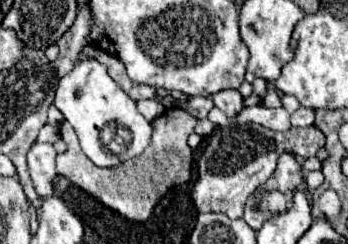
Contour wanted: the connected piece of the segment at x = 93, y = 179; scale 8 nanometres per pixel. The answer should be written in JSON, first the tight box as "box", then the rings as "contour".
{"box":[56,107,198,223],"contour":[[[172,107],[164,111],[160,117],[152,121],[152,141],[146,147],[146,151],[138,157],[134,157],[128,163],[120,163],[116,167],[96,167],[80,149],[78,137],[68,121],[60,125],[60,137],[66,141],[68,151],[56,157],[56,171],[58,175],[66,177],[72,185],[80,187],[106,207],[114,209],[128,221],[146,223],[152,215],[152,209],[156,203],[174,187],[190,181],[192,175],[192,149],[188,147],[188,137],[194,133],[198,119],[190,113],[186,113],[180,107]]]}

